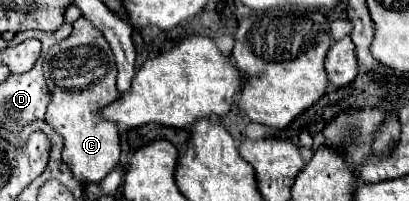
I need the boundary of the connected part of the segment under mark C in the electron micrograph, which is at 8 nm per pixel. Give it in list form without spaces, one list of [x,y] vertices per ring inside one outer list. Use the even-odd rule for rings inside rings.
[[[79,17],[73,23],[73,33],[61,43],[53,45],[45,55],[45,81],[51,91],[51,103],[47,107],[45,121],[63,135],[65,139],[63,161],[73,171],[73,177],[81,183],[99,183],[105,175],[109,175],[119,165],[121,147],[119,147],[117,125],[97,117],[97,111],[113,103],[119,95],[115,77],[117,77],[117,67],[115,67],[113,53],[107,41],[103,39],[103,35],[85,17]],[[93,69],[97,69],[97,81],[85,87],[69,85],[67,77],[79,77]]]

